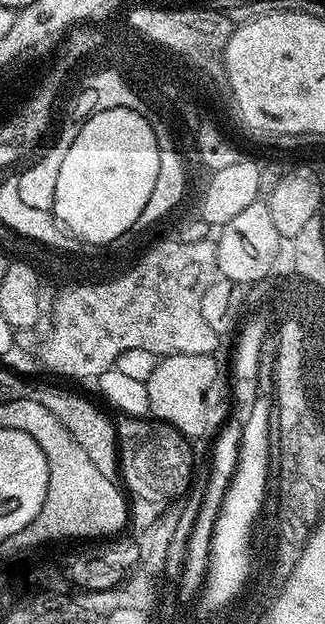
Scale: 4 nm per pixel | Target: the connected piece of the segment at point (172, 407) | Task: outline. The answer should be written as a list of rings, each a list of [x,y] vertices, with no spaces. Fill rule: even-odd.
[[[168,354],[159,357],[155,370],[145,382],[150,414],[175,426],[190,440],[202,438],[206,433],[209,435],[215,429],[216,410],[210,406],[210,393],[218,382],[216,359],[214,354]]]

